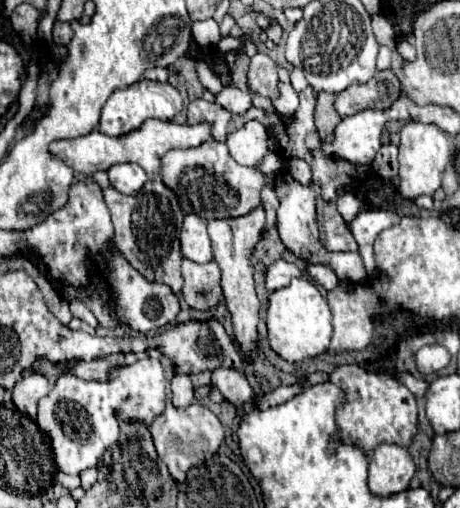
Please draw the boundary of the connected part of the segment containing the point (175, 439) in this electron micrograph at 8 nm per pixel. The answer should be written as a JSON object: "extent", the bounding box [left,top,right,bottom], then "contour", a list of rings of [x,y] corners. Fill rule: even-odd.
{"extent":[149,401,223,481],"contour":[[[169,401],[165,411],[149,425],[157,455],[167,463],[169,473],[175,481],[185,481],[187,471],[201,463],[205,459],[205,449],[209,449],[209,441],[211,441],[211,449],[219,449],[221,441],[223,441],[223,425],[219,423],[219,419],[203,405],[189,405],[185,409],[175,409]]]}

